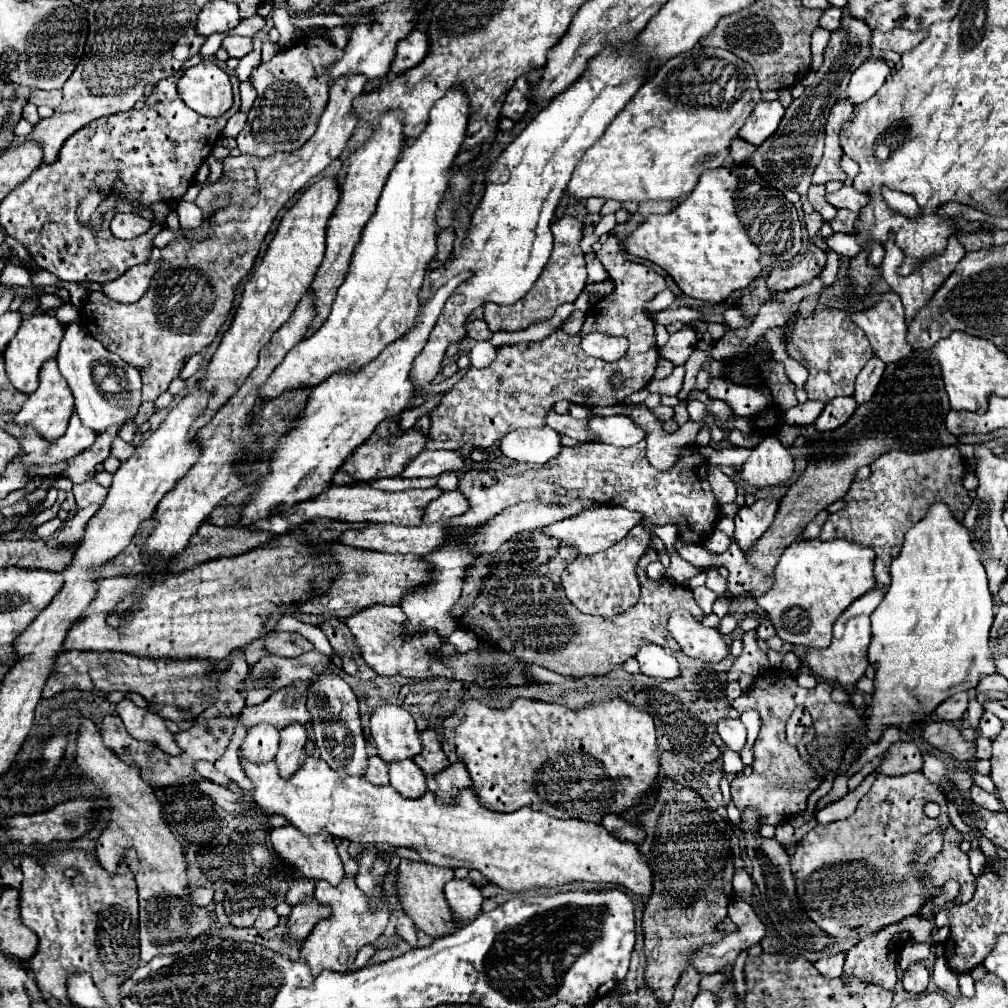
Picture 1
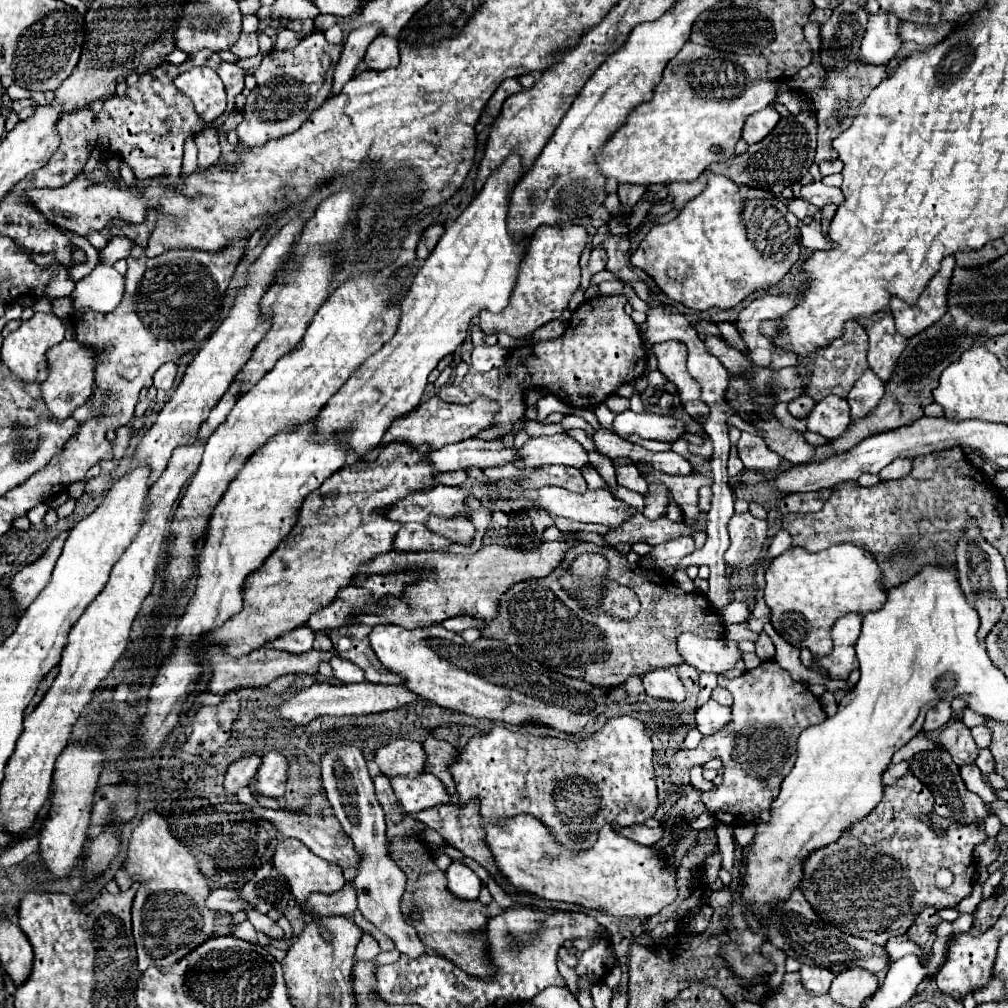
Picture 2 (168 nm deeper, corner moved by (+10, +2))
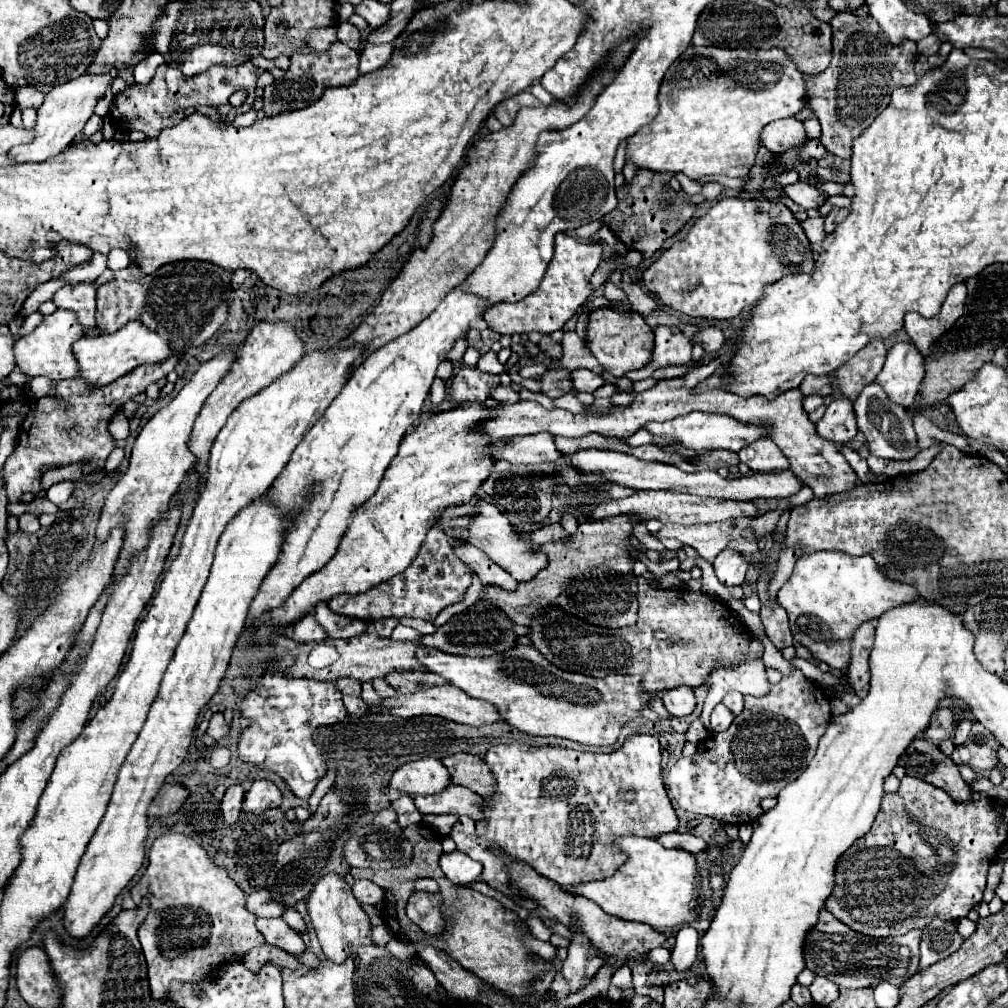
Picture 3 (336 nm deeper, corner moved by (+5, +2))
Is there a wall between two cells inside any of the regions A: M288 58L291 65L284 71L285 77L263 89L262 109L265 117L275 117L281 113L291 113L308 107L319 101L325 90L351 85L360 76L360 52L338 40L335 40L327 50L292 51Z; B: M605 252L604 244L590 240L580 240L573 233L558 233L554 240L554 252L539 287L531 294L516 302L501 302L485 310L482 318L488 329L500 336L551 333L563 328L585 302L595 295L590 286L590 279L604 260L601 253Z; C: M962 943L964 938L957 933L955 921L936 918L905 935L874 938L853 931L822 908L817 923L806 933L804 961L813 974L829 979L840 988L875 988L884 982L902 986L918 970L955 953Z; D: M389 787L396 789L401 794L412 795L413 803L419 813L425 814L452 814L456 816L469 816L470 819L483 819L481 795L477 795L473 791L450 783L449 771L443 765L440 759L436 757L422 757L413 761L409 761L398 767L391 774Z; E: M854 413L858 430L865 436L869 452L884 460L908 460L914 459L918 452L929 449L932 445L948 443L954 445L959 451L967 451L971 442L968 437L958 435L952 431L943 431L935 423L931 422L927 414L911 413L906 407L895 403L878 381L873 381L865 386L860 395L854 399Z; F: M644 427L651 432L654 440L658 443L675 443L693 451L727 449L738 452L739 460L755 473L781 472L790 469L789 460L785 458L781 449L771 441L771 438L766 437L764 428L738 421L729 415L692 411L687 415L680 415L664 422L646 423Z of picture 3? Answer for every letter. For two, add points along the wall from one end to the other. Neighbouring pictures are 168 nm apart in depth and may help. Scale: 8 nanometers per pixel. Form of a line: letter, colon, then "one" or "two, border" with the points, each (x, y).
A: one
B: one
C: two, border (922, 928), (919, 941), (919, 969)
D: two, border (450, 783), (436, 793), (412, 795)
E: two, border (912, 413), (911, 423), (916, 436), (918, 451)
F: two, border (765, 436), (747, 443), (738, 452)

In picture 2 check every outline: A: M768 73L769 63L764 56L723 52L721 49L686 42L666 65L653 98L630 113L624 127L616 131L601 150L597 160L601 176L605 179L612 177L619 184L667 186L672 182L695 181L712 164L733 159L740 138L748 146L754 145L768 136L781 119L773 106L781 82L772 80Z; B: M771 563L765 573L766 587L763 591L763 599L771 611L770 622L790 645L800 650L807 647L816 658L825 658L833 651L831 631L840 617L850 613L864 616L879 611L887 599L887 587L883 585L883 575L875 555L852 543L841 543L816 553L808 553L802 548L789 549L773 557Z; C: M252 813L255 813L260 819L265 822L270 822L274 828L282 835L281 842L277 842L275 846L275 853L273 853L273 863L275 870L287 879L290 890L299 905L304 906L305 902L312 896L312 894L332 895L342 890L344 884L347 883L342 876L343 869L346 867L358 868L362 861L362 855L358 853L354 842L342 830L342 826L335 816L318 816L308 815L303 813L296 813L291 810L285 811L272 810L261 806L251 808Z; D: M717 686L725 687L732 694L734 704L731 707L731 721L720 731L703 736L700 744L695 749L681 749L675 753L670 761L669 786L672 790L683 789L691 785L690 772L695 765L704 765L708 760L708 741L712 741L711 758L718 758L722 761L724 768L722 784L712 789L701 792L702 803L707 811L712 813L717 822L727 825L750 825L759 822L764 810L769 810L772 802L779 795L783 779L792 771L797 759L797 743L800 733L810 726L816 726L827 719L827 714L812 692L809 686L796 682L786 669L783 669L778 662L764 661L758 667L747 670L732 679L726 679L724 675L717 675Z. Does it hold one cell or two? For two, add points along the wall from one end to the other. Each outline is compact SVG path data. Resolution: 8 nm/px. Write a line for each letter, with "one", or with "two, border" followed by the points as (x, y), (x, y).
A: two, border (772, 106), (768, 105), (753, 113), (744, 123), (741, 137)
B: one
C: two, border (282, 839), (293, 837), (303, 842), (325, 860), (335, 862), (342, 869)
D: one

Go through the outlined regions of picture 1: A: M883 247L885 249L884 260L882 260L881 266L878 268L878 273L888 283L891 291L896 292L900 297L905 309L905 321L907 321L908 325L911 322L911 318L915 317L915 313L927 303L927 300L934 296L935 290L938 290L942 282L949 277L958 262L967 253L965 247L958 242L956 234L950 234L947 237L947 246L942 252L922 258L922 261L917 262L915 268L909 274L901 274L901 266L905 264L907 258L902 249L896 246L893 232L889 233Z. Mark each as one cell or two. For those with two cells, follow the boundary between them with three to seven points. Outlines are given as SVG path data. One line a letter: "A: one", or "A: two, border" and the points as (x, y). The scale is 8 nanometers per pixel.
A: one

